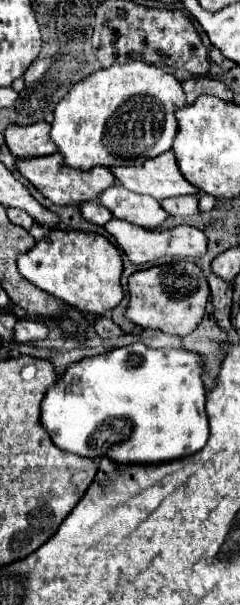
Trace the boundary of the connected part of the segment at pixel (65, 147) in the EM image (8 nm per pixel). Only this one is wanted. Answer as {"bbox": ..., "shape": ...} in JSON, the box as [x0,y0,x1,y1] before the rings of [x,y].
{"bbox":[50,62,186,170],"shape":[[[144,62],[114,64],[74,84],[74,88],[56,104],[50,138],[64,156],[64,162],[72,168],[88,170],[94,166],[138,166],[144,160],[172,148],[172,142],[178,134],[176,110],[182,106],[186,106],[186,96],[174,74]]]}

